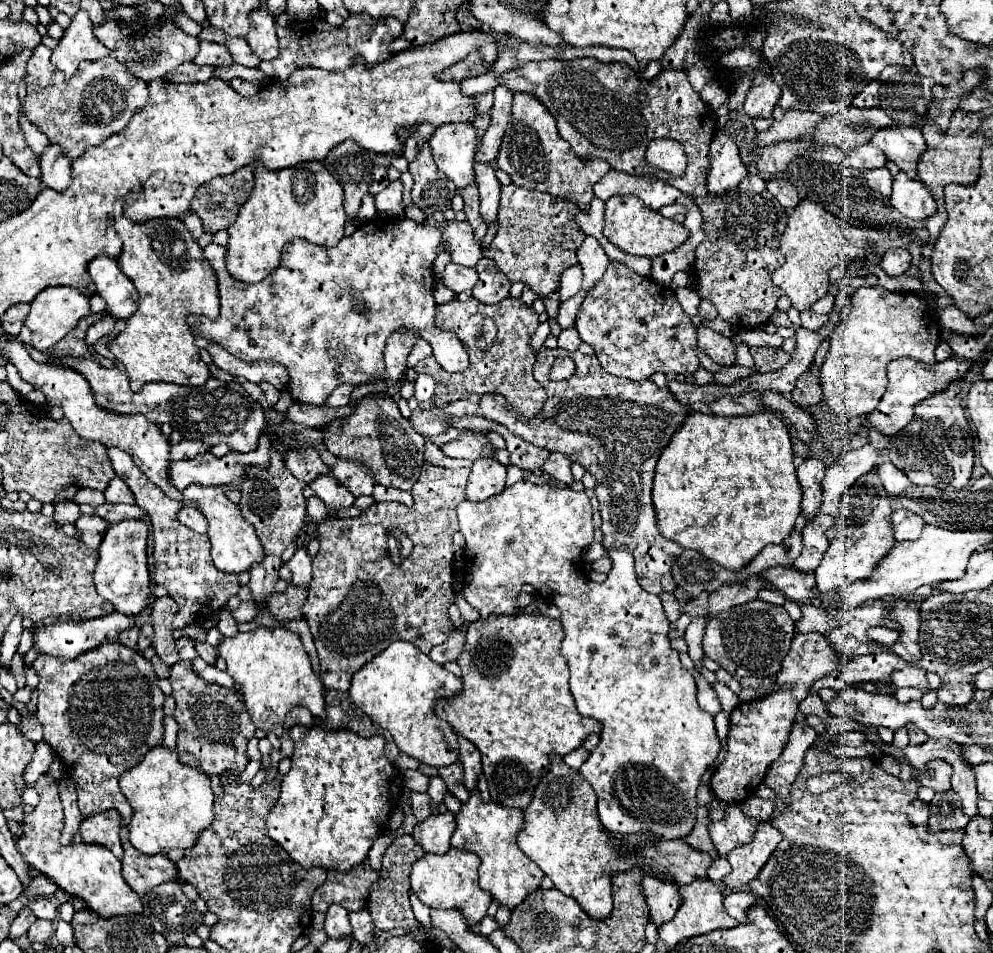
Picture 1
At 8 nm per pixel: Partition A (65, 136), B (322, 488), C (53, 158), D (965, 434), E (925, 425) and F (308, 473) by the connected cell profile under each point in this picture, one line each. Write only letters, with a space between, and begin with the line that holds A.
A
B
C
D E
F

